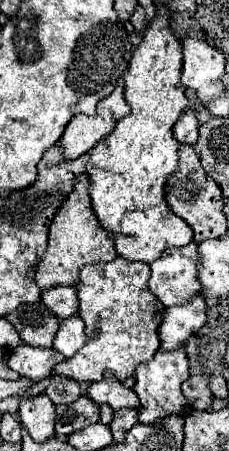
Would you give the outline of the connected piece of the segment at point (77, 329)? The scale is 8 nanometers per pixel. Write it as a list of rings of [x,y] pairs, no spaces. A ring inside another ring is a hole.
[[[80,316],[60,320],[60,328],[58,328],[56,338],[54,338],[54,348],[60,354],[70,358],[76,354],[76,350],[80,350],[84,346],[84,342],[86,342],[84,322],[80,320]]]

